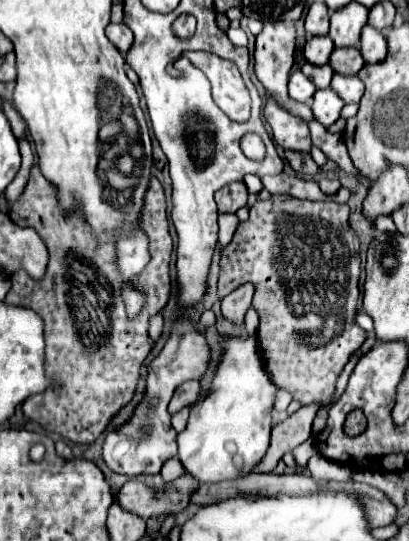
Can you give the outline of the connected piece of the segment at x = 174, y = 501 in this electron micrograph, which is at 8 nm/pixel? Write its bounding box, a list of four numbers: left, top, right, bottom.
[116,475,200,519]

